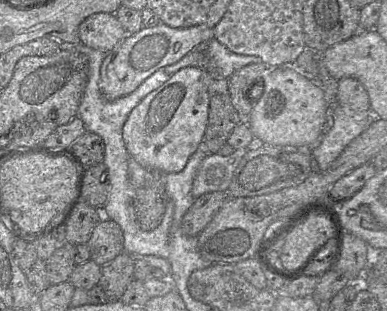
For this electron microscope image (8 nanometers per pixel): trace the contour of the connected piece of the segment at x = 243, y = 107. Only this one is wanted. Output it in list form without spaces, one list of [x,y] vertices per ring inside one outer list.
[[[264,63],[250,64],[236,71],[228,79],[232,105],[243,120],[251,115],[255,106],[247,99],[247,86],[257,78],[263,78],[269,69]]]

